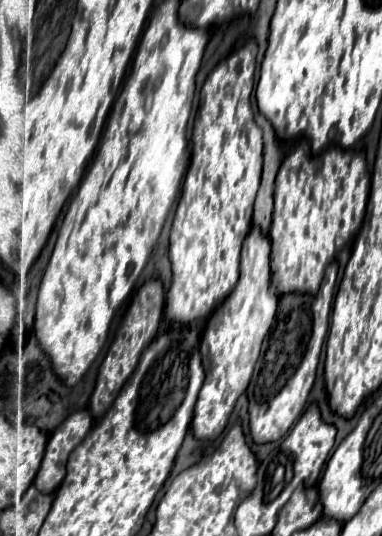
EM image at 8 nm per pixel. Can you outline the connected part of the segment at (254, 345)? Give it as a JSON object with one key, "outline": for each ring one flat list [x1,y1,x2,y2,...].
{"outline":[[250,230,246,242,242,246,242,260,240,260,240,280,232,294,222,302,222,306,210,316,206,330,204,330,204,344,208,346,206,352,206,380,200,390,194,420,192,420,192,434,198,440,216,440,236,406,236,400,246,392,254,366,260,356,260,348,264,338,270,334,278,308,278,296,270,286,270,240,258,230]]}

